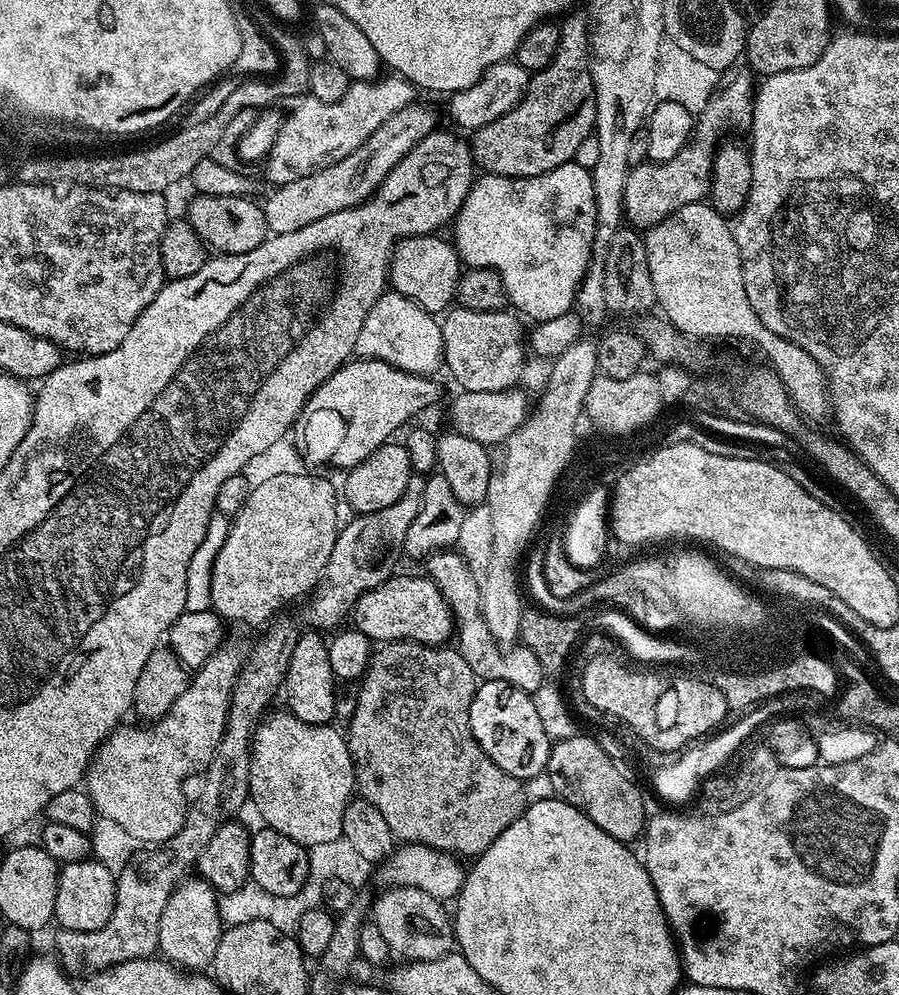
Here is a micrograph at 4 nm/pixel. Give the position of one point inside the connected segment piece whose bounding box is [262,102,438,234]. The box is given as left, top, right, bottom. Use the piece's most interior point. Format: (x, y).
(349, 183)

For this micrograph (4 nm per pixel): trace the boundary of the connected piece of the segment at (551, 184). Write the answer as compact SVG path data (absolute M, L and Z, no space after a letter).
M569 162L537 176L477 175L466 202L451 225L456 253L468 268L492 268L502 278L508 304L532 322L549 321L572 312L576 292L592 257L596 229L596 199L591 171L580 162Z

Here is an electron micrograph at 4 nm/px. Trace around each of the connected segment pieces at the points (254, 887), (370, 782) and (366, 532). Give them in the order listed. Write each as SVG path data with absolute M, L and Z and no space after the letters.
M343 838L334 842L318 843L308 851L308 883L304 884L301 891L281 899L257 884L246 883L238 890L225 892L218 898L220 920L225 927L262 920L270 922L283 933L295 935L302 914L308 909L314 909L321 905L321 895L316 893L316 888L314 890L314 884L316 884L315 887L320 888L331 880L338 880L358 888L369 878L371 872L373 875L373 864L368 862L362 854L359 854L358 850L355 850L354 846L350 845L350 842L346 842Z
M413 640L384 642L371 653L367 668L358 680L358 686L360 689L356 692L356 709L352 712L352 721L349 722L348 728L346 727L346 739L352 755L352 765L356 771L356 788L359 795L366 802L370 802L370 806L374 806L374 810L378 810L382 818L386 818L386 826L390 826L392 835L397 841L404 844L424 844L428 848L437 848L439 852L450 852L460 858L481 856L494 842L494 838L498 838L498 834L502 834L502 830L506 830L506 826L510 826L514 818L523 814L530 796L524 793L525 781L506 774L506 770L498 767L485 754L482 746L478 746L470 730L470 702L476 693L478 681L470 666L466 666L466 658L462 658L462 654L452 646L415 644Z
M413 474L402 498L386 506L386 510L361 512L353 515L348 525L341 527L336 533L334 550L330 550L330 558L324 567L324 575L314 591L307 597L304 609L300 612L300 620L304 626L311 626L316 630L324 630L327 624L340 624L352 615L354 602L364 592L374 590L388 579L388 559L392 551L399 549L406 538L406 530L414 518L418 518L418 510L422 506L425 477Z

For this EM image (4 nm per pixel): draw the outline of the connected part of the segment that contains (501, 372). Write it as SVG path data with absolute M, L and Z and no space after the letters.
M459 306L453 307L443 317L440 325L441 338L444 339L442 364L456 379L457 389L466 392L505 392L521 383L524 352L526 356L526 328L524 332L520 322L521 317L508 310L479 312Z

